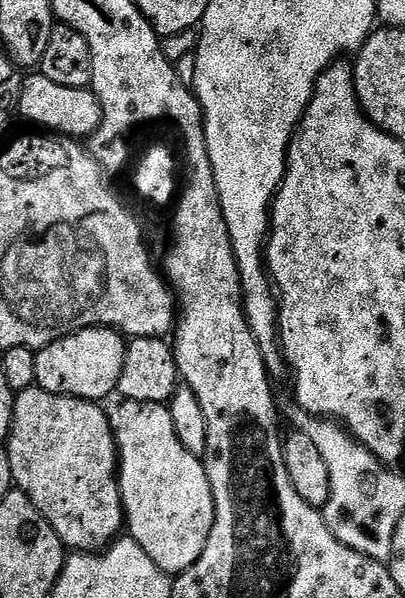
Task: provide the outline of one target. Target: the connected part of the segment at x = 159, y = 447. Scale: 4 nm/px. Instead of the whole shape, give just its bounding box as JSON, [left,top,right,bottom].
[109,399,214,572]

